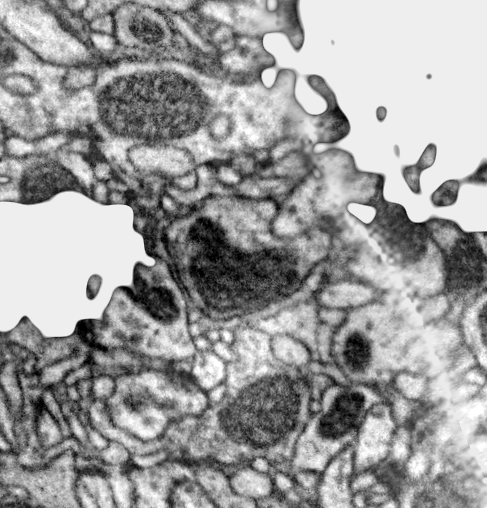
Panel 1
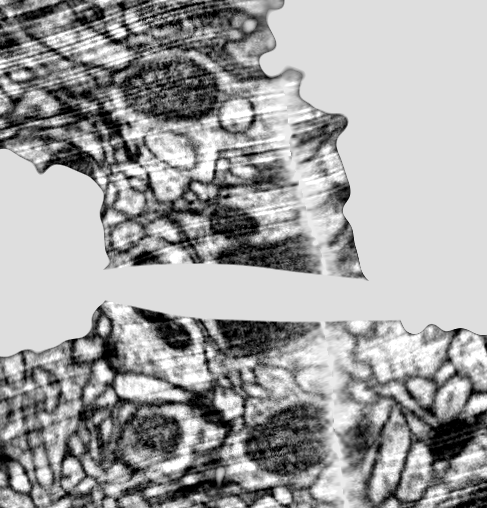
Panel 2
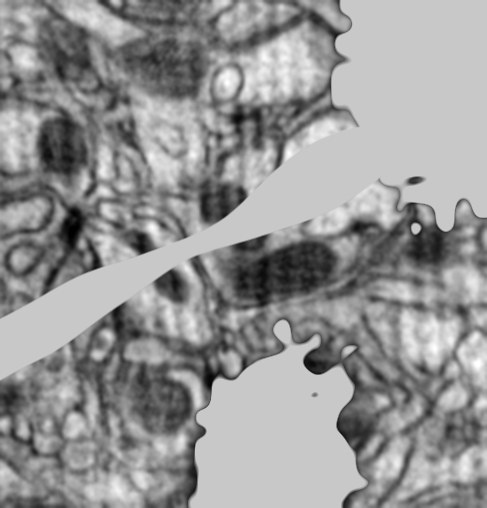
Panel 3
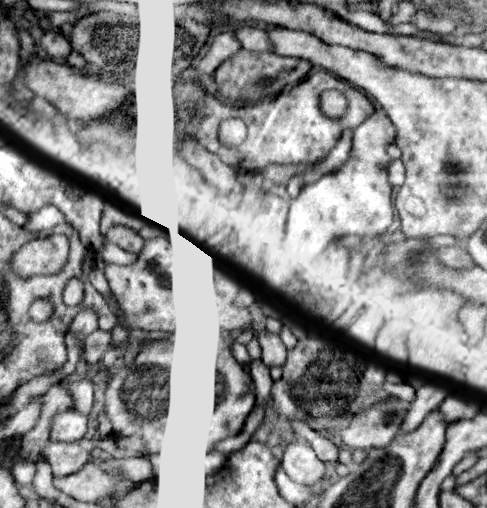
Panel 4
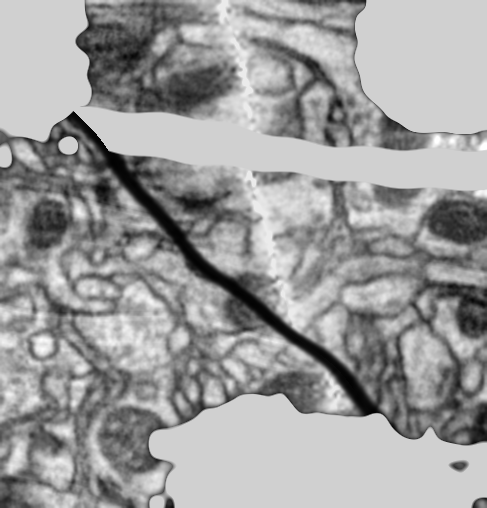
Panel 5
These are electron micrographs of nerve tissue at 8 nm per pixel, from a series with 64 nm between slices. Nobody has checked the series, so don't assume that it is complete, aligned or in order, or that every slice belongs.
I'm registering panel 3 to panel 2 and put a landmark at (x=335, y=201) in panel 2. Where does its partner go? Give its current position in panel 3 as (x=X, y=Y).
(x=349, y=230)

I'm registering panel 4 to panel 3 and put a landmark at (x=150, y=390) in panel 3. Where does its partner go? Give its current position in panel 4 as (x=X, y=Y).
(x=143, y=379)

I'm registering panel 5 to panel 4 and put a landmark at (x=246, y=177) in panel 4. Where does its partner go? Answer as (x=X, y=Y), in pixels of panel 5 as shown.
(x=195, y=208)

